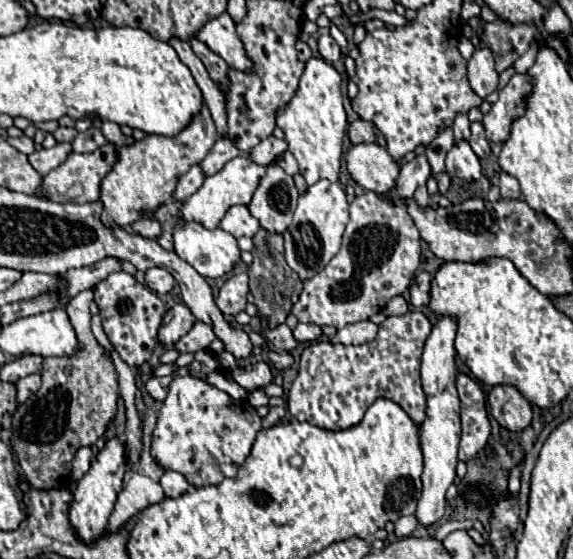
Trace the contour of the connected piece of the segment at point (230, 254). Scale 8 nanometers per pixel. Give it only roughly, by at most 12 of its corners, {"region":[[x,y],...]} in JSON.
{"region":[[177,220],[177,256],[203,278],[219,278],[241,260],[221,228]]}

